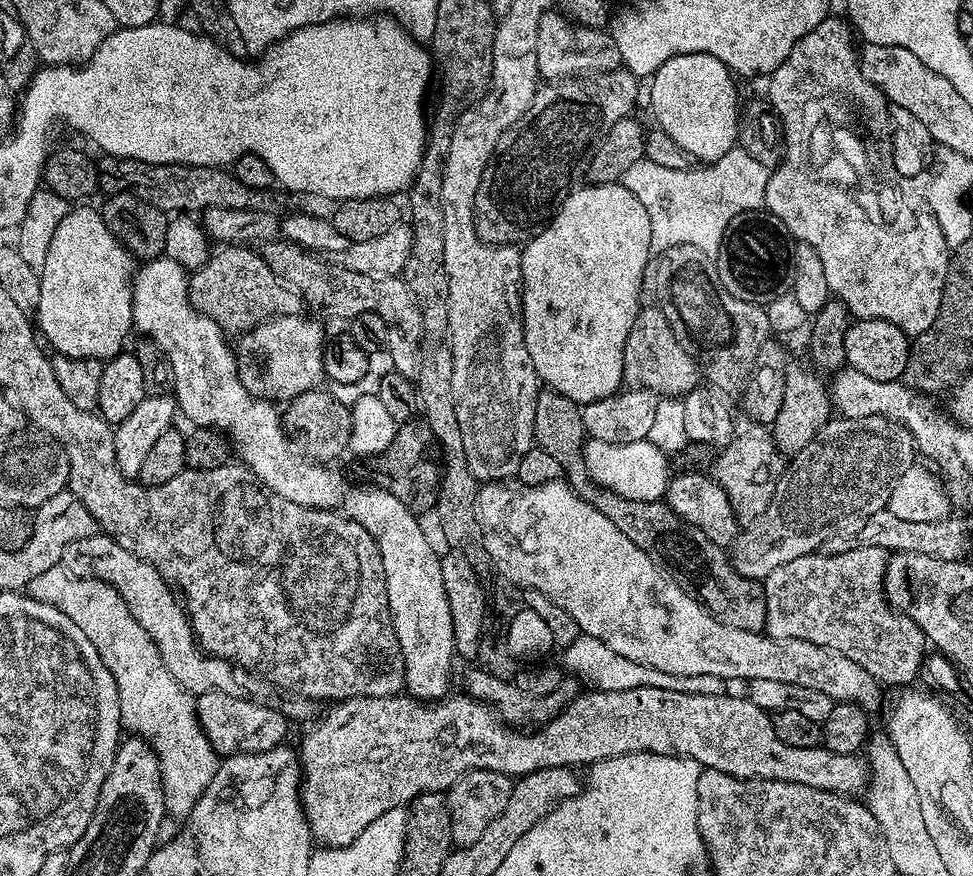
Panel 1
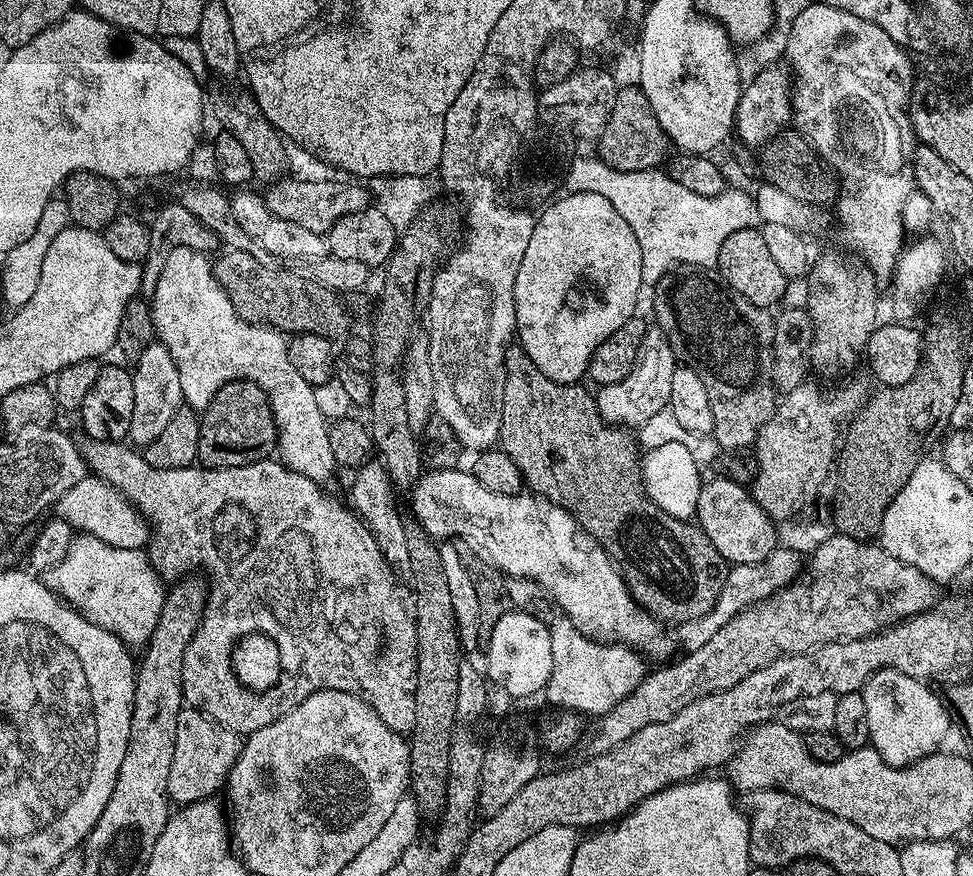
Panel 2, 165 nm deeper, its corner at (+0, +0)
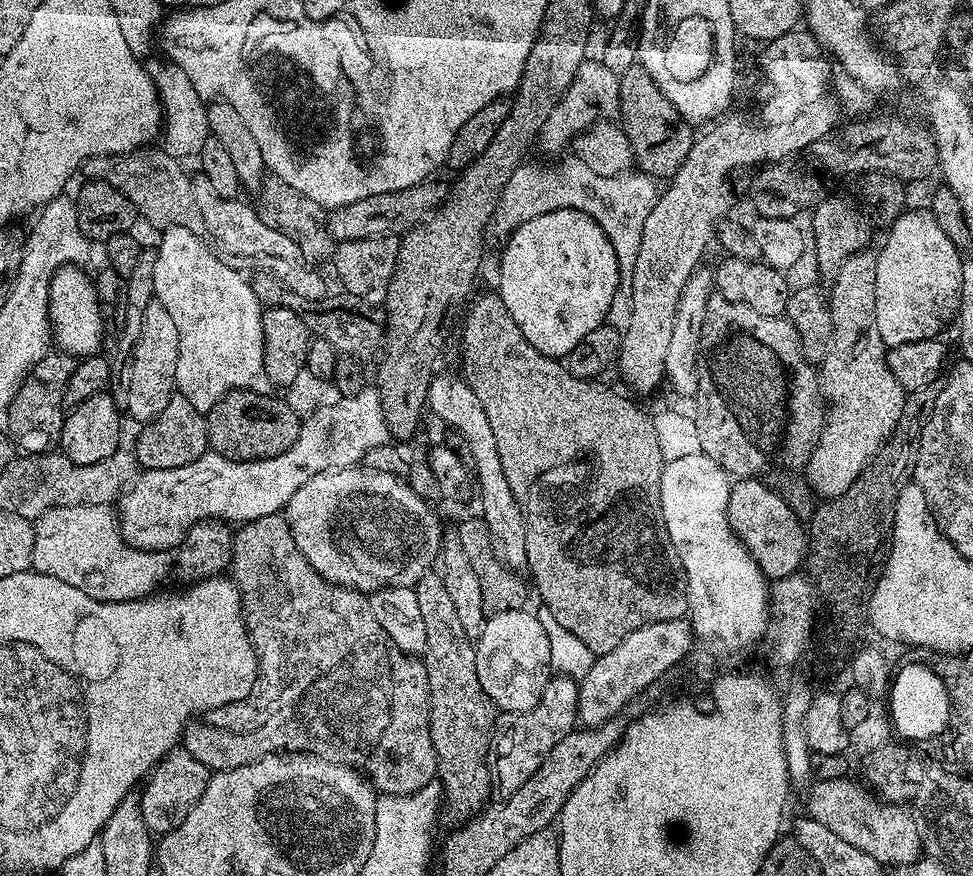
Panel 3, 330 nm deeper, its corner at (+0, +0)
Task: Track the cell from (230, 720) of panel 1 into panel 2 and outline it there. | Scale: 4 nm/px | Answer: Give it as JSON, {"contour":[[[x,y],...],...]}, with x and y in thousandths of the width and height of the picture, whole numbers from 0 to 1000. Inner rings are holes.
{"contour":[[[197,806],[185,809],[179,838],[179,865],[175,870],[173,912],[178,919],[188,920],[221,910],[234,889],[236,879],[247,864],[249,845],[246,839]]]}

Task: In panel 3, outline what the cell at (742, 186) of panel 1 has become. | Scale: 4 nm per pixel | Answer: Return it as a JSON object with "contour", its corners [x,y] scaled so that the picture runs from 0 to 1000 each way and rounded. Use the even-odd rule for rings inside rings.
{"contour":[[[585,180],[570,192],[567,187],[546,187],[540,185],[532,188],[528,199],[520,208],[514,228],[510,233],[510,242],[506,245],[505,259],[523,266],[536,253],[545,249],[553,249],[553,244],[561,244],[579,237],[589,237],[601,242],[628,272],[634,284],[653,289],[658,280],[660,258],[674,234],[676,223],[675,207],[661,199],[642,199],[624,201],[610,199],[596,183]]]}

